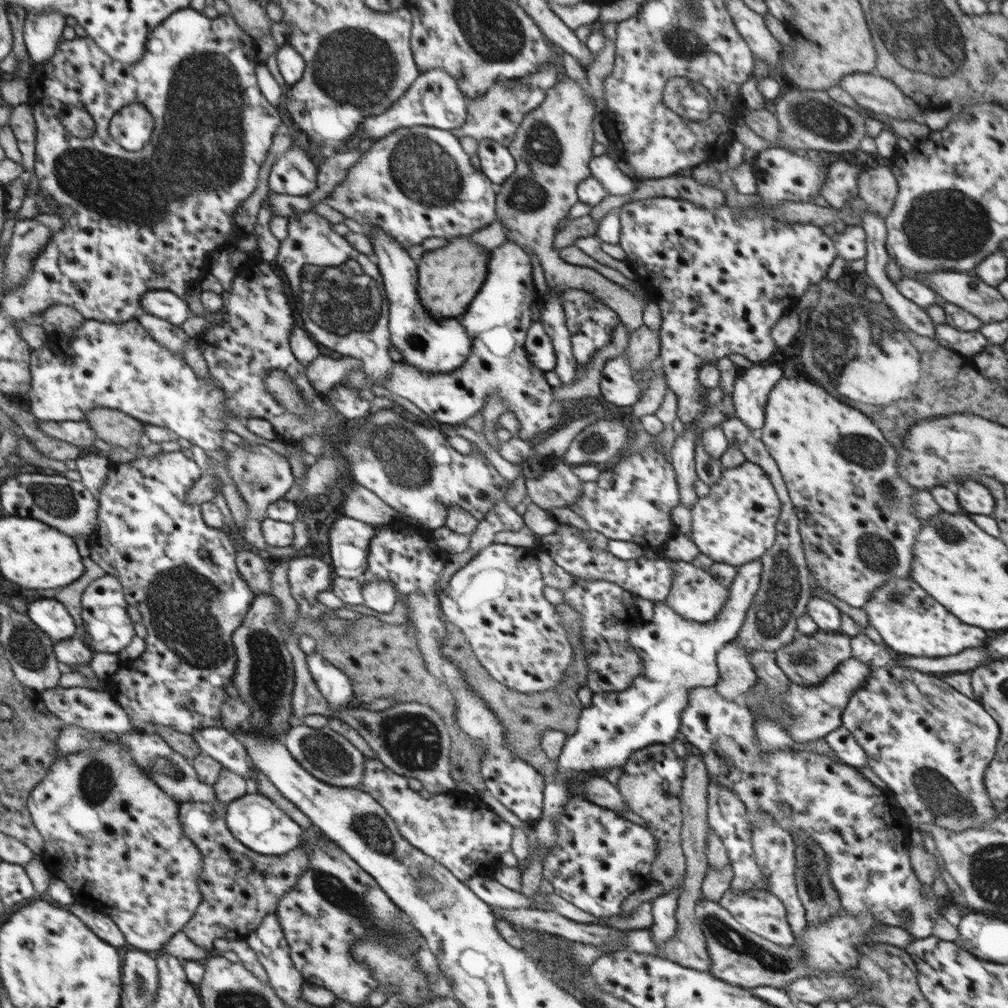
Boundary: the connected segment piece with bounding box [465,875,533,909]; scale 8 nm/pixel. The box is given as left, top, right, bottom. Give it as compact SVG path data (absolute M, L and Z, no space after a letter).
M485 875L471 876L466 882L468 888L476 893L476 896L490 906L500 908L531 908L532 900L521 891L506 888L495 878Z

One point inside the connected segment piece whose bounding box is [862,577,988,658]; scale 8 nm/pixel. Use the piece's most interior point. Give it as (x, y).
(911, 624)

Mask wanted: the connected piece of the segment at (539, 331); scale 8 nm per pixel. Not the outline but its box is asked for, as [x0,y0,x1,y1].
[524,320,557,373]

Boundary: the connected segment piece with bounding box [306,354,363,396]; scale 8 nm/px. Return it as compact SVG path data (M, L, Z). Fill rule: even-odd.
M320 354L306 366L306 377L316 391L327 396L328 391L335 384L343 382L350 371L362 367L362 360L352 356L336 360Z

